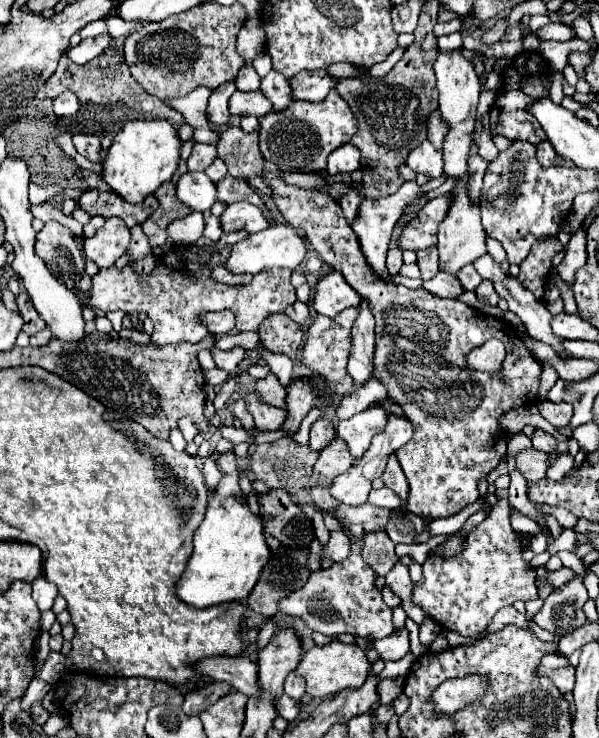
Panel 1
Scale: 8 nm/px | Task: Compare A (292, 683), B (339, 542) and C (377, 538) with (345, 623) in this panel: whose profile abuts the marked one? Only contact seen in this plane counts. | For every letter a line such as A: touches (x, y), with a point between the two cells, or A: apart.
A: apart
B: touches (344, 559)
C: touches (367, 564)

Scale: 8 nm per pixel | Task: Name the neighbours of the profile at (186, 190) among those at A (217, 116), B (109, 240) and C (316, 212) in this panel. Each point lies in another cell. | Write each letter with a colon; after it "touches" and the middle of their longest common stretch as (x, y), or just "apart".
A: apart
B: apart
C: apart

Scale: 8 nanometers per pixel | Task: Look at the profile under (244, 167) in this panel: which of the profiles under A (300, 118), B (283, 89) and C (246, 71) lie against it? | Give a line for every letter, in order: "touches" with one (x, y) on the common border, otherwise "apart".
A: touches (259, 149)
B: apart
C: apart

